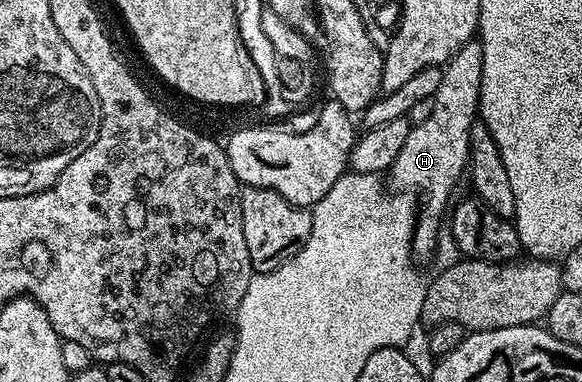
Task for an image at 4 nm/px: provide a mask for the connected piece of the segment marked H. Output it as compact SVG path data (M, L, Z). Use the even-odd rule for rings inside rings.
M473 38L450 58L447 64L443 65L442 83L438 85L438 90L434 96L434 110L431 111L430 118L426 122L412 127L410 134L406 138L406 143L402 150L398 150L398 158L394 158L390 169L392 176L391 187L396 190L403 190L409 194L421 192L424 201L421 199L418 204L418 215L416 217L416 229L412 235L412 254L417 261L431 261L436 254L436 246L440 243L442 229L440 229L440 219L445 219L449 211L450 203L448 199L452 196L452 191L456 188L460 176L465 175L468 167L468 151L472 143L470 142L470 130L473 124L477 123L480 111L480 87L482 86L482 46L479 39Z

